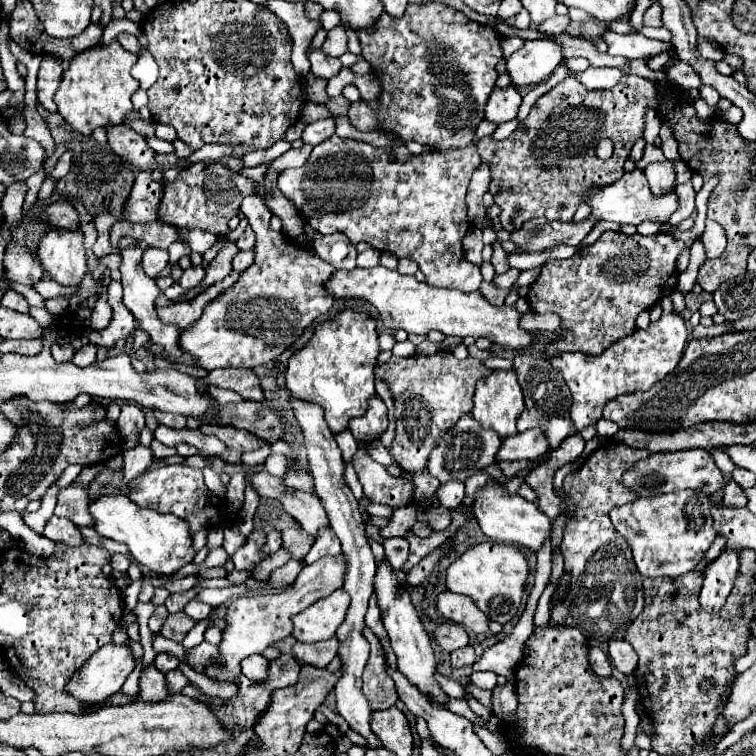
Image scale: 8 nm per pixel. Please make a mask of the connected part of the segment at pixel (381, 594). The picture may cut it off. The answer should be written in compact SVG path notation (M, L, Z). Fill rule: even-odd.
M380 561L376 563L378 565L378 571L376 571L376 579L374 579L374 589L376 589L376 595L378 595L378 603L380 603L380 611L382 611L382 621L384 621L384 627L388 631L388 637L390 637L390 643L392 643L392 649L398 657L398 671L410 681L410 685L418 687L422 693L426 693L430 697L430 701L438 703L438 705L446 705L446 709L450 709L452 713L458 713L462 717L476 717L468 705L468 699L452 699L448 697L442 689L440 689L440 683L434 679L434 673L436 673L436 657L434 657L434 651L432 651L432 645L430 645L430 637L410 601L410 593L408 591L402 591L400 593L400 585L396 581L396 573L394 569L390 567L388 561Z

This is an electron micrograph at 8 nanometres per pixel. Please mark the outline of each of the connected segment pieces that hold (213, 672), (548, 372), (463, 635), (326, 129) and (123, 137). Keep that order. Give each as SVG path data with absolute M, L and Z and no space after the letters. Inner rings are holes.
M322 557L322 561L316 561L312 565L306 565L294 585L286 587L280 593L252 593L236 599L228 609L226 609L226 629L222 633L222 643L220 643L220 661L224 661L224 667L220 665L210 665L206 669L208 677L214 679L226 679L234 681L240 675L240 661L254 655L262 653L268 645L276 643L278 639L284 639L292 633L292 615L304 611L318 599L328 597L332 591L342 587L346 573L346 559L342 557Z
M524 353L514 357L514 369L518 373L518 383L522 385L522 393L526 401L526 409L522 411L522 417L518 417L518 429L526 431L530 427L540 427L546 433L550 447L556 449L562 443L562 439L576 433L574 423L570 421L572 397L568 385L562 379L562 373L554 369L550 361L544 361L534 355L524 355Z
M454 623L440 625L434 631L434 635L436 635L438 645L444 651L456 651L456 649L462 649L462 647L468 645L468 633L466 633L466 629L462 629L460 625L454 625Z
M320 119L320 121L310 123L310 125L304 129L302 141L308 143L308 145L318 145L318 143L326 141L326 139L332 137L332 135L334 135L334 121L332 121L332 119Z
M110 125L110 129L106 129L106 135L112 151L128 161L134 169L150 169L150 163L154 163L154 151L148 147L146 139L138 135L132 127Z

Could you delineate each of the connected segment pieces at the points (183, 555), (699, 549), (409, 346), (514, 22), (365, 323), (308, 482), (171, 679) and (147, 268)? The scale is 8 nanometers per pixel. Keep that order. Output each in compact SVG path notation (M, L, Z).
M120 493L92 501L90 515L94 517L94 529L98 533L102 533L108 539L124 543L130 555L142 567L160 577L170 577L178 573L184 565L194 561L196 551L192 549L190 525L184 519L178 519L174 515L160 515L152 509L142 509L130 497Z
M686 489L658 497L638 497L632 503L614 507L610 511L614 529L626 537L634 563L642 577L680 577L692 571L704 559L712 541L716 539L710 499L702 491Z
M409 341L397 342L393 349L392 354L398 357L409 357L415 355L416 347Z
M522 9L522 13L518 13L518 15L516 15L516 17L512 17L512 19L506 19L504 23L506 23L506 25L510 25L510 27L514 27L514 29L526 29L526 27L528 27L528 23L530 23L528 11L526 11L526 9Z
M346 307L330 321L316 325L312 339L290 357L286 387L294 397L322 405L324 419L334 433L344 431L352 417L366 413L368 399L376 395L374 367L378 353L376 321L362 307Z
M298 467L298 469L286 469L286 473L284 473L284 483L286 483L288 487L314 493L312 475L310 475L306 469L302 469L302 467Z
M180 669L170 671L166 677L168 677L168 691L170 693L180 693L184 689L184 685L188 685L188 679Z
M146 249L144 251L144 259L142 259L142 267L144 267L144 273L148 277L158 277L160 271L166 267L168 263L168 251L164 249Z

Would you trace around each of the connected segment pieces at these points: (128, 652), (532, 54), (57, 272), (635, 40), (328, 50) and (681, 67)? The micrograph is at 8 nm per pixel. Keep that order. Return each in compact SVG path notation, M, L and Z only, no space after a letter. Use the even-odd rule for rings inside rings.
M126 639L124 643L108 643L104 647L100 647L92 659L86 661L86 665L72 677L72 681L68 683L66 691L92 705L92 703L100 703L100 701L106 701L108 697L112 697L118 689L122 689L126 677L132 673L134 669L134 655L132 655L132 649L130 649L130 639Z
M554 39L524 41L524 45L506 61L506 69L512 75L512 85L536 85L562 63L562 45Z
M52 229L48 231L36 251L44 271L60 285L80 285L88 263L84 251L84 235L80 229Z
M606 31L602 35L602 39L608 43L610 55L620 55L620 57L626 57L626 59L648 59L648 57L656 57L664 51L672 51L670 43L648 39L640 33L616 35L612 31Z
M334 27L328 31L328 37L322 45L322 51L330 57L340 57L342 53L346 53L346 43L348 43L348 37L346 37L346 31L342 27Z
M676 61L670 69L668 69L668 79L674 87L678 89L690 89L690 87L700 87L700 77L694 73L694 69L684 63L684 61Z

